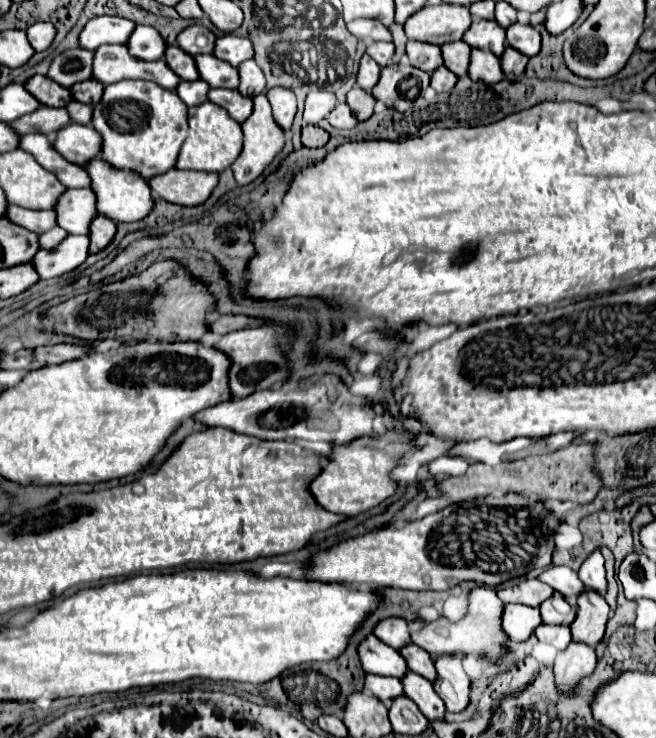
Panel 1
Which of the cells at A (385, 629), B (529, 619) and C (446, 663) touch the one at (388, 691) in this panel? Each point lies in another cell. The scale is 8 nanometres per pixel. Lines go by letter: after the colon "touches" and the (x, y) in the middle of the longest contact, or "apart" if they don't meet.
A: apart
B: apart
C: apart

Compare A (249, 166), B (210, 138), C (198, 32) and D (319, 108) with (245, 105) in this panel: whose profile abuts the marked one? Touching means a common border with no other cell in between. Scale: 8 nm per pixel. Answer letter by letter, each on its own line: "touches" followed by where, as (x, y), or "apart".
A: touches (251, 111)
B: touches (225, 111)
C: apart
D: apart

